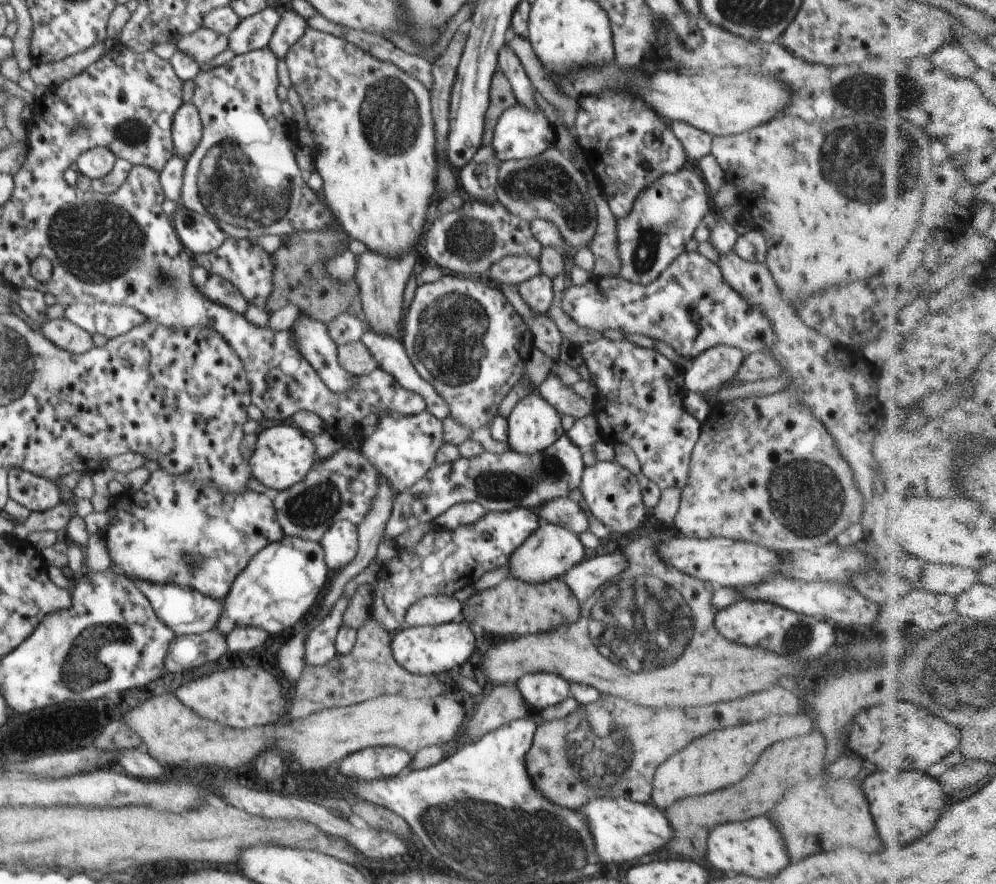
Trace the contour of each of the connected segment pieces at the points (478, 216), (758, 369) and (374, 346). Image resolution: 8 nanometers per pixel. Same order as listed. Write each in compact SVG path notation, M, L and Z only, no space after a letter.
M466 198L464 206L458 211L432 214L423 233L421 251L423 261L436 262L445 273L468 276L486 272L490 266L511 255L538 259L542 246L532 236L530 222L506 212L498 200L488 204Z
M756 352L746 355L738 374L734 376L733 383L754 383L763 379L778 377L782 366L769 352Z
M368 329L363 334L361 342L374 356L381 370L392 374L405 390L410 390L424 398L427 412L434 414L436 418L442 421L449 416L450 412L446 402L428 382L418 376L418 372L406 355L401 340Z

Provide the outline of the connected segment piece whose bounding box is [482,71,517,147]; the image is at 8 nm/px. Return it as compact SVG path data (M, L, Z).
M501 71L494 72L490 84L490 106L488 106L486 118L484 118L484 134L482 134L483 147L488 146L492 142L493 128L496 127L501 114L516 104L512 86L506 80L506 76Z

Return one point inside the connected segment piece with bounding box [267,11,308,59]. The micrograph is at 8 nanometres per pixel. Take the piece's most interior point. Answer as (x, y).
(291, 27)

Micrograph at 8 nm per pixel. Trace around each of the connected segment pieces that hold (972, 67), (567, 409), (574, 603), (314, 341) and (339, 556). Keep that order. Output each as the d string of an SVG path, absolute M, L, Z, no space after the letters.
M944 44L929 57L936 68L942 68L957 79L973 79L980 69L976 60L960 44Z
M549 375L536 390L546 402L550 402L561 415L570 415L580 420L593 412L593 406L586 403L572 387L566 386L560 378Z
M510 576L498 586L474 592L462 603L462 622L478 624L478 628L494 632L494 635L522 637L528 633L549 632L556 626L572 624L580 618L580 610L581 603L566 582L560 579L532 584Z
M302 313L293 330L298 352L314 368L330 392L344 394L358 384L359 377L340 366L337 345L328 335L326 325Z
M338 520L320 536L318 541L330 573L334 573L356 558L358 552L357 526L348 520Z

